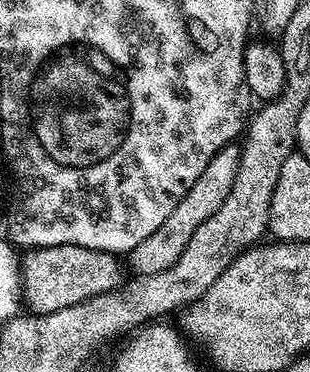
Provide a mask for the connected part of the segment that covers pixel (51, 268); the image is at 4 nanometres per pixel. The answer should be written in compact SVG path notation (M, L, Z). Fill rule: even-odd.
M38 246L30 249L29 254L20 259L21 284L23 287L23 302L32 313L50 314L63 308L71 308L88 298L99 296L103 292L111 292L123 281L118 255L108 254L102 250L92 250L82 246Z

